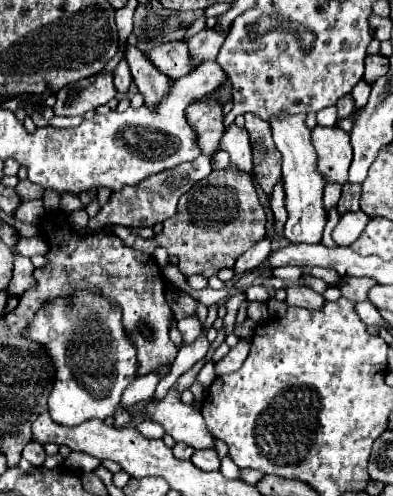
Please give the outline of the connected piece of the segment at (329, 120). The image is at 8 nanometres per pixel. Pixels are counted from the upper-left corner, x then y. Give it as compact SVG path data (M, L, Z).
M330 106L322 112L318 112L318 124L320 126L334 126L336 124L336 118L338 118L338 110L336 106Z

